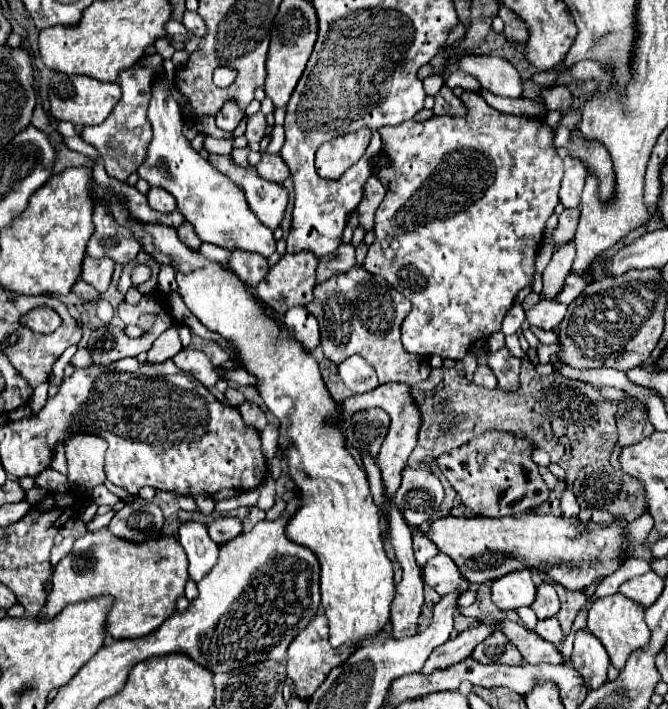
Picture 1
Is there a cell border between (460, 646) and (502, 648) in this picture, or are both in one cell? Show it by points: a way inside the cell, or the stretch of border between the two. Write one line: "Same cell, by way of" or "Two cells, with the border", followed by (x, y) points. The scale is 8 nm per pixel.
Two cells, with the border (471, 656), (473, 649), (475, 649), (475, 647), (479, 645), (481, 641), (484, 641), (489, 635), (492, 635), (496, 631)

